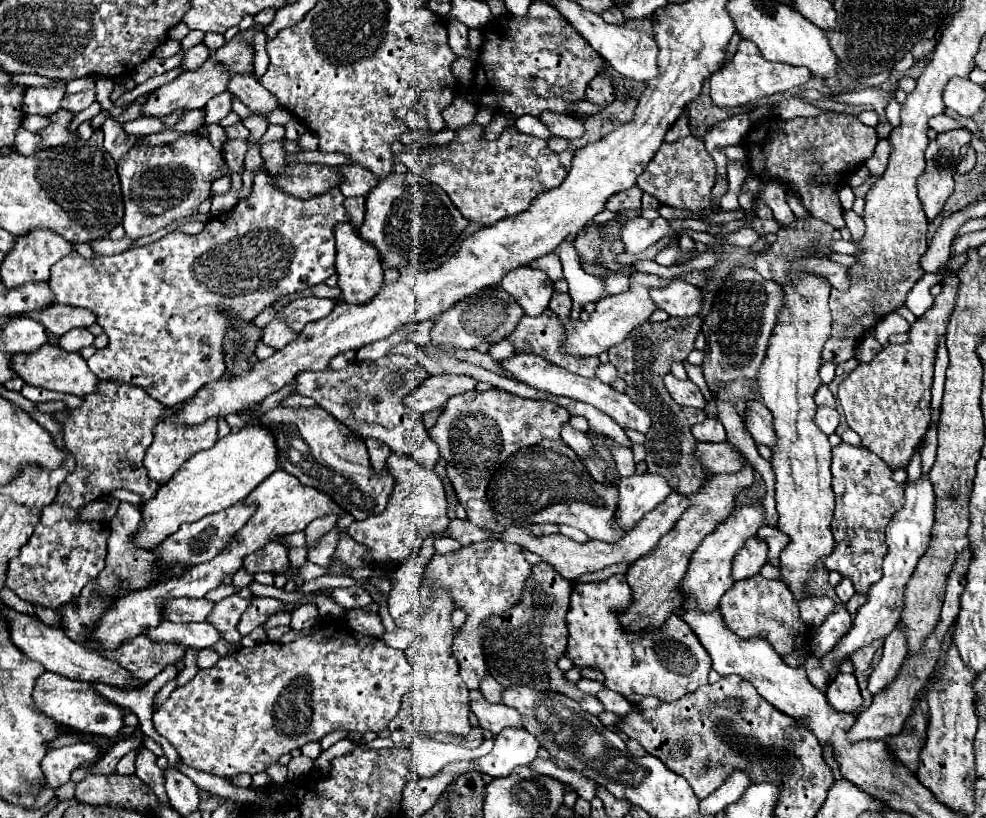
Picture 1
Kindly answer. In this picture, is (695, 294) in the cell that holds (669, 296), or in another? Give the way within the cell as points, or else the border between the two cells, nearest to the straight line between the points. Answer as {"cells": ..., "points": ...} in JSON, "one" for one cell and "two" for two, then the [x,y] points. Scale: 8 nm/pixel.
{"cells":"one","points":[[689,297]]}

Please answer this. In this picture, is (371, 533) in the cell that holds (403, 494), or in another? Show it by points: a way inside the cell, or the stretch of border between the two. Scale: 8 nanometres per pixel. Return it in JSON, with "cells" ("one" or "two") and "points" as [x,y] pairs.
{"cells":"one","points":[[398,499],[390,533]]}

